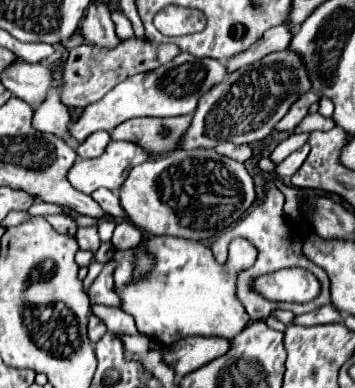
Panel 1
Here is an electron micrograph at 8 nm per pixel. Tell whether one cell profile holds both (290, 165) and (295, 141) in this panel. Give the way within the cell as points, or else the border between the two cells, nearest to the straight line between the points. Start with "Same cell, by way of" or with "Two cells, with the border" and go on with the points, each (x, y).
Two cells, with the border (275, 164), (281, 163), (286, 157), (288, 157), (288, 155), (290, 155), (290, 153), (297, 151), (301, 146), (307, 144)

